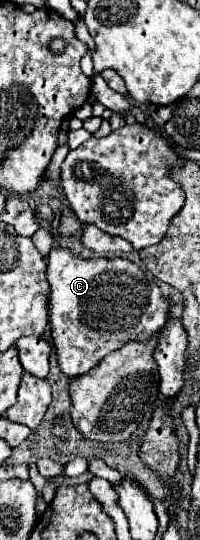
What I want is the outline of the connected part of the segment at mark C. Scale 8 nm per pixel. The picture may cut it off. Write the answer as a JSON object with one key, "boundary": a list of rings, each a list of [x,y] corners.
{"boundary":[[[56,247],[48,255],[46,277],[50,283],[50,335],[54,339],[56,353],[60,355],[60,369],[70,377],[88,373],[100,363],[100,359],[120,349],[128,341],[146,341],[152,333],[164,327],[168,313],[172,311],[172,303],[162,295],[160,287],[150,283],[144,271],[128,259],[100,257],[94,261],[84,261],[68,249]]]}

